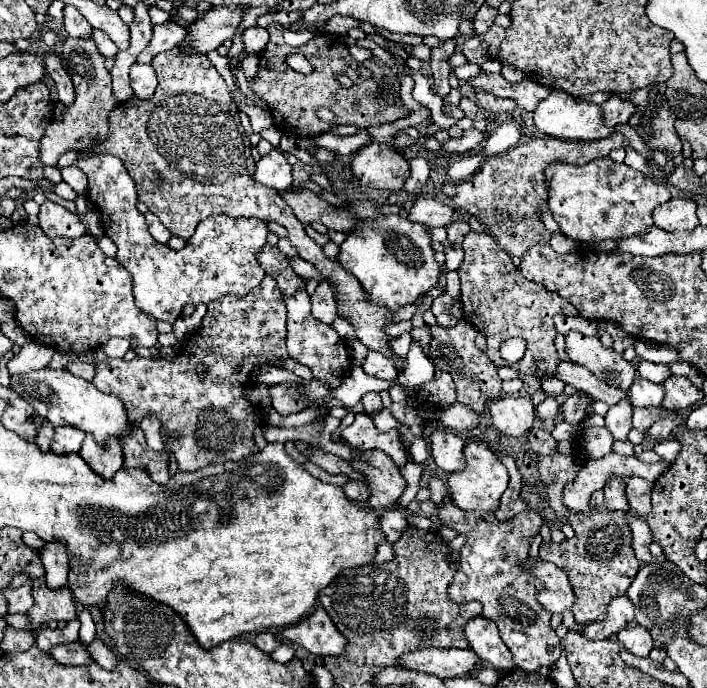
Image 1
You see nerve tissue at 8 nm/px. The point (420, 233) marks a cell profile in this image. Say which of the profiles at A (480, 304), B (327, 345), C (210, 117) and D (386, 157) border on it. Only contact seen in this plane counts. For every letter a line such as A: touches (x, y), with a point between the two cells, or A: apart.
A: apart
B: apart
C: touches (363, 288)
D: apart

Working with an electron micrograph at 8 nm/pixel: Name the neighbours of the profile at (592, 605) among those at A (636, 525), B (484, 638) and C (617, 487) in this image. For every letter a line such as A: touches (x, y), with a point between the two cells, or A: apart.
A: touches (632, 539)
B: apart
C: touches (614, 509)

